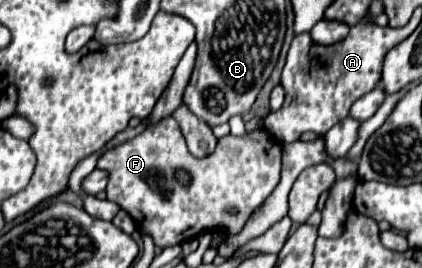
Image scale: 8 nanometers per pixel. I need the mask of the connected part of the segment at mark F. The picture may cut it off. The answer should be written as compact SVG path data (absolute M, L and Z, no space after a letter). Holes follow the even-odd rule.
M168 116L146 128L134 140L104 154L96 168L108 172L108 200L132 216L140 236L150 236L154 246L166 248L196 238L206 230L222 230L228 238L240 234L250 214L262 206L274 186L278 186L282 146L278 146L278 142L272 144L266 130L256 128L240 138L228 134L218 140L210 156L194 158L188 152L178 122ZM176 170L188 172L190 182L186 186L176 180ZM230 206L238 208L236 216L228 214Z

